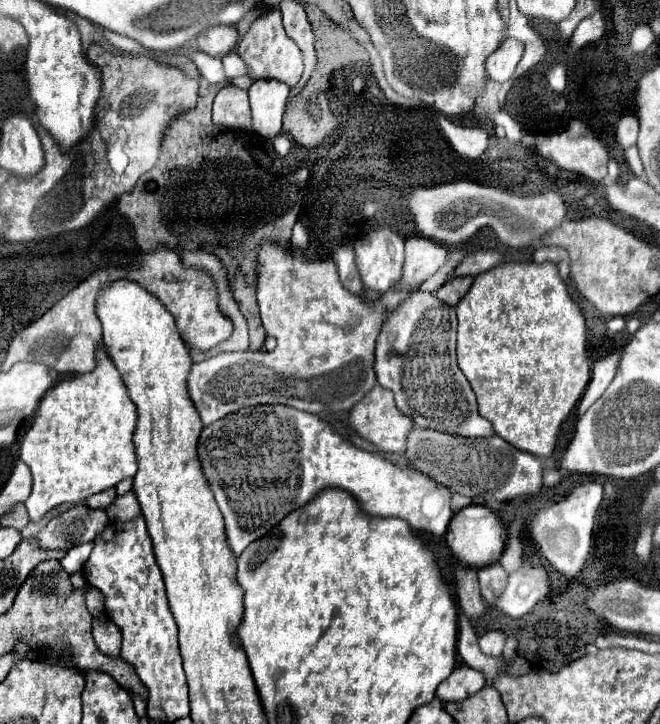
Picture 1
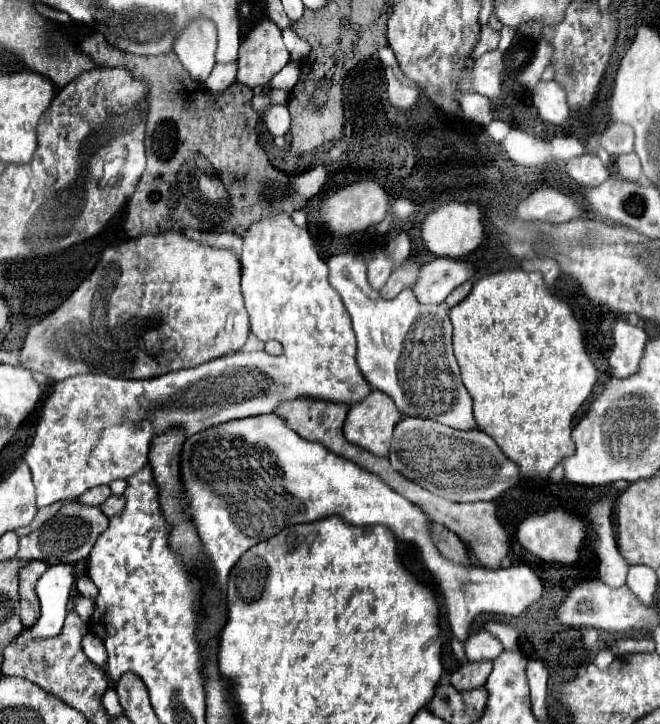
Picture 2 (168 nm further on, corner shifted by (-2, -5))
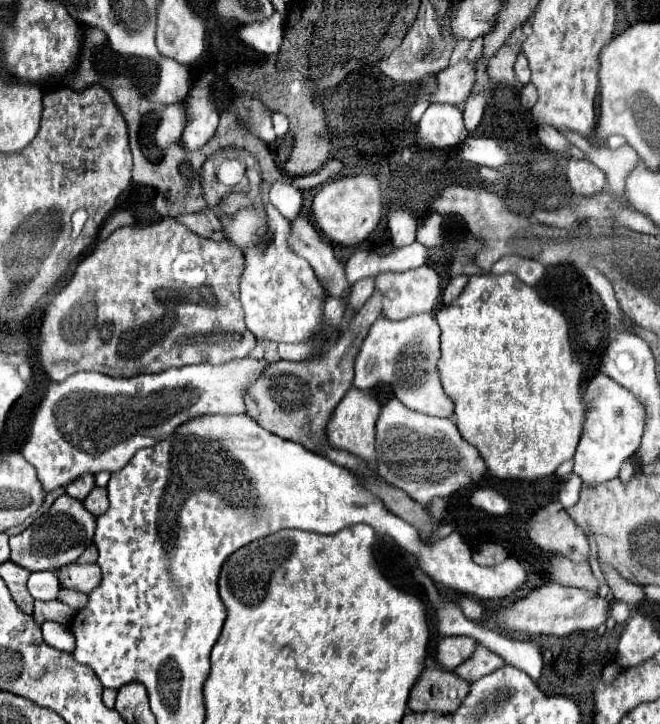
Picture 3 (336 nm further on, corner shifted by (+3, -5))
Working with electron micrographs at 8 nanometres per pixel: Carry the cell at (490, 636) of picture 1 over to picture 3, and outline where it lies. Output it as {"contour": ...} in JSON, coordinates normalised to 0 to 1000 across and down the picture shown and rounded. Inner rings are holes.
{"contour":[[[670,878],[664,887],[664,914],[676,925],[688,925],[703,912],[715,906],[715,898],[721,895],[721,884],[709,878]]]}

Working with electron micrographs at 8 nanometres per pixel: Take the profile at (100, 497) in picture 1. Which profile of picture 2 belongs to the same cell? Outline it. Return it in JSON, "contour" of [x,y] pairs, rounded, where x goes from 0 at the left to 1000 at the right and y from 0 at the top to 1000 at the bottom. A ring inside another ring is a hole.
{"contour":[[[144,671],[138,677],[132,677],[129,682],[123,682],[120,693],[132,696],[132,699],[153,699],[153,693],[159,693],[159,688],[168,682],[165,671]]]}

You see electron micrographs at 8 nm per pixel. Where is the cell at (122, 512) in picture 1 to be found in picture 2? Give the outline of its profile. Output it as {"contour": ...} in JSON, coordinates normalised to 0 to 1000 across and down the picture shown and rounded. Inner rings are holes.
{"contour":[[[165,685],[150,702],[159,713],[171,713],[171,710],[180,710],[186,704],[186,699],[189,699],[186,691],[189,691],[186,685]]]}

